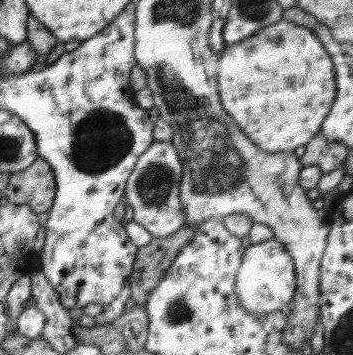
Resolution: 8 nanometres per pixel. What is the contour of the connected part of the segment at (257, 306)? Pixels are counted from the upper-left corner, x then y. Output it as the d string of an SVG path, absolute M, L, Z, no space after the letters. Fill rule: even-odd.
M273 237L245 249L236 272L236 295L242 308L250 315L286 311L296 291L296 269L286 246Z

